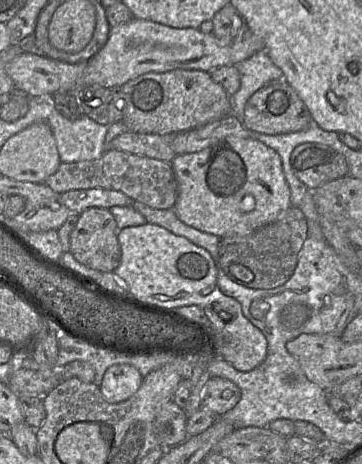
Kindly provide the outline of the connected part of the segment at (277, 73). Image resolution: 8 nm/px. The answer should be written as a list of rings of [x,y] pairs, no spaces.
[[[262,50],[236,65],[240,73],[240,88],[231,96],[232,112],[241,123],[244,109],[251,96],[262,87],[273,81],[284,80],[283,72]]]

